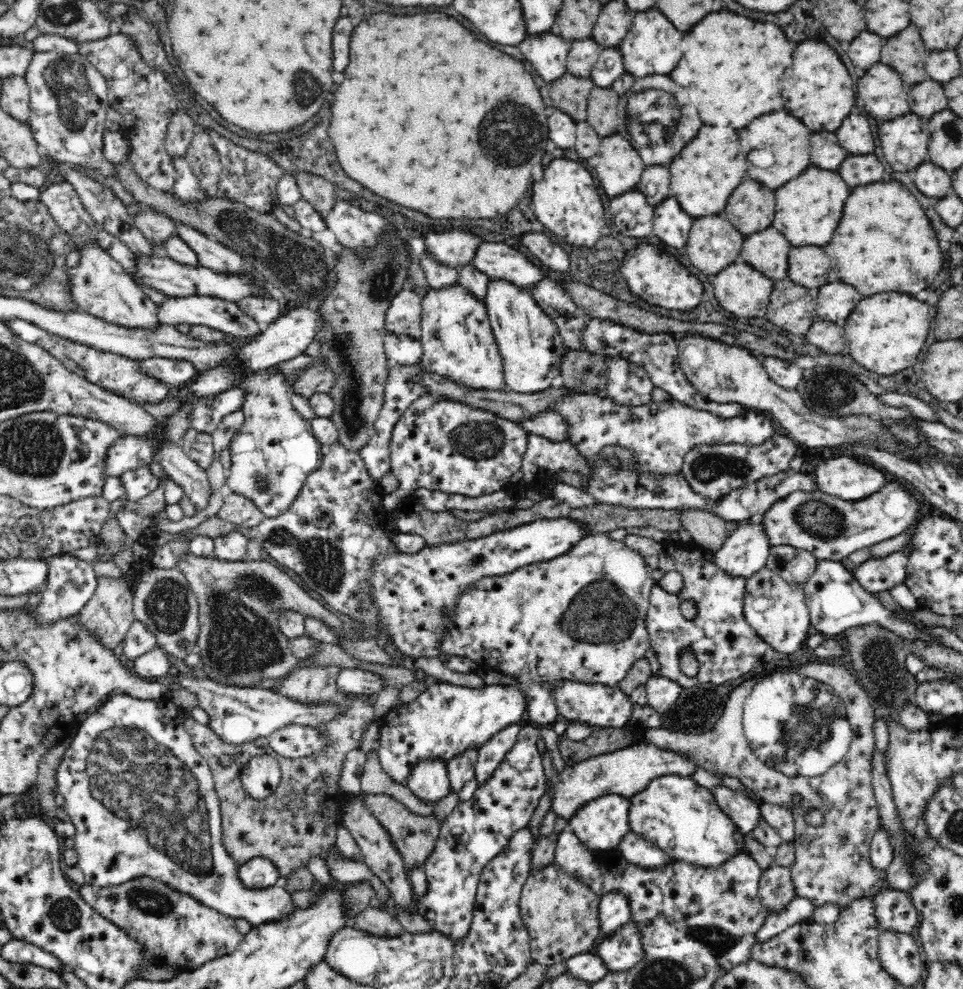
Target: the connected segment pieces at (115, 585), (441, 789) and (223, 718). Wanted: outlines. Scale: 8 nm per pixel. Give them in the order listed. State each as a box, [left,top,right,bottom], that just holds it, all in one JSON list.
[[76,576,135,650],[404,758,450,802],[176,673,345,745]]

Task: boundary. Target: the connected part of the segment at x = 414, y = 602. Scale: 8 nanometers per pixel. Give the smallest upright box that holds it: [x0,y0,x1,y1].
[371,517,596,658]

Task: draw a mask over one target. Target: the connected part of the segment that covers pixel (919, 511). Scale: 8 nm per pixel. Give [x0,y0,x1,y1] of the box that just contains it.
[761,479,928,562]

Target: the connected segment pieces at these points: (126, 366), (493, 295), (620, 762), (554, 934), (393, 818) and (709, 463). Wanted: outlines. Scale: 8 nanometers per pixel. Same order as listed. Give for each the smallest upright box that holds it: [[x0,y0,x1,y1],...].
[[6,319,170,403],[483,278,568,392],[552,741,701,818],[519,861,602,966],[363,794,441,870],[681,432,798,500]]

